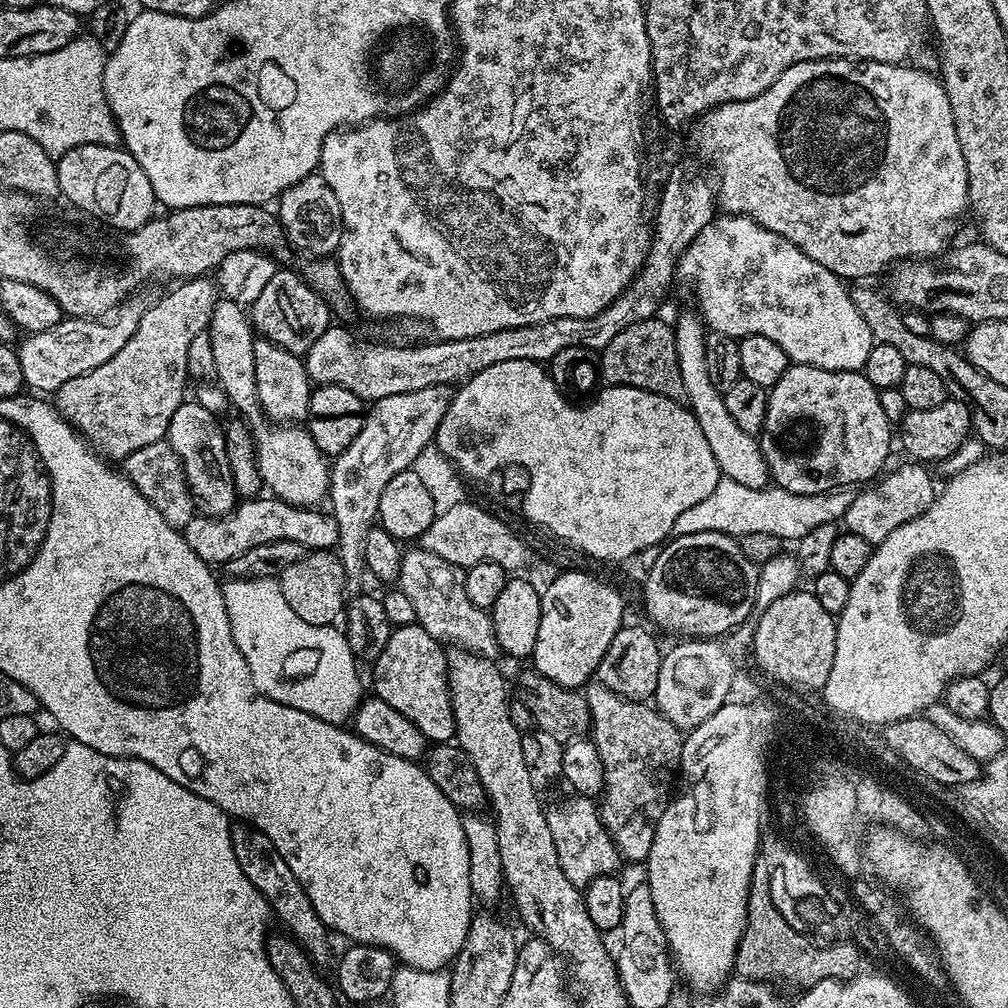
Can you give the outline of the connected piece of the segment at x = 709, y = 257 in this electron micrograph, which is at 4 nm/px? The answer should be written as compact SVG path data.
M717 215L698 238L690 242L676 267L676 274L681 281L696 284L699 315L713 332L737 338L766 334L766 338L778 342L778 346L786 350L791 363L813 364L835 372L861 371L870 355L874 343L870 326L866 326L862 314L858 314L858 306L853 302L845 281L826 270L826 266L814 262L814 258L802 254L802 250L798 250L794 242L782 238L782 234L774 234L774 230L766 230L766 226L758 226L758 222L750 218Z

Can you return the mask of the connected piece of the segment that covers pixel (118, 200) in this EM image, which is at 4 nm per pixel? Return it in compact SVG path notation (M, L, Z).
M98 143L74 147L57 159L56 173L59 193L69 203L95 219L102 219L115 231L132 232L140 229L155 215L154 206L157 207L158 201L150 178L123 147L106 147Z

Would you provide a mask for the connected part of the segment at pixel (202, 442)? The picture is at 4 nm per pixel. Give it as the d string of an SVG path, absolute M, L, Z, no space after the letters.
M185 402L174 410L174 418L170 418L167 442L178 454L178 458L184 467L184 477L188 483L188 489L192 495L195 507L206 516L224 516L232 511L238 503L238 495L234 486L234 478L231 477L230 461L226 458L226 442L222 431L221 421L210 410L195 402Z

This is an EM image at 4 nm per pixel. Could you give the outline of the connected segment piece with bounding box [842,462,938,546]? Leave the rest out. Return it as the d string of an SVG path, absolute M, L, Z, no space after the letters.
M904 462L901 468L885 471L875 482L861 487L856 493L850 510L846 510L842 524L847 531L866 538L873 546L881 544L898 526L921 516L938 495L938 484L932 481L925 465L920 462Z

